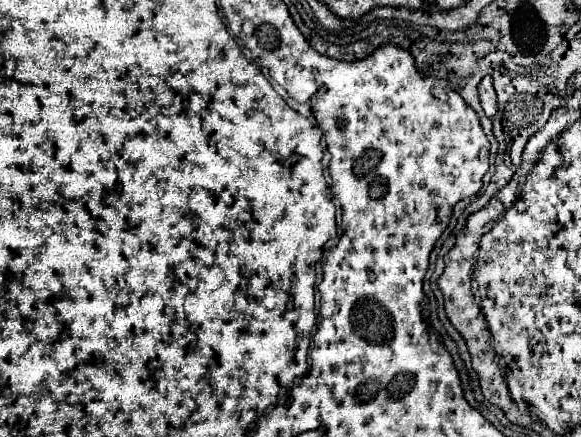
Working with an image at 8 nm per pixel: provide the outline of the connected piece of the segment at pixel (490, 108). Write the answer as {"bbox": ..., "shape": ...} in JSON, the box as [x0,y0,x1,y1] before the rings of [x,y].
{"bbox":[479,76,497,118],"shape":[[[485,76],[485,80],[481,80],[479,96],[481,96],[481,106],[483,106],[485,114],[489,118],[493,118],[497,114],[497,94],[495,94],[495,88],[493,88],[493,80],[489,76]]]}

